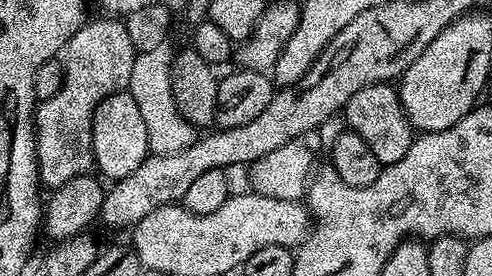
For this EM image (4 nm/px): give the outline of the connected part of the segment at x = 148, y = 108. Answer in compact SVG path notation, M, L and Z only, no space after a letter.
M170 37L162 40L153 50L137 53L128 82L128 92L137 102L146 125L148 150L154 155L182 153L182 149L186 149L198 138L197 128L191 127L186 117L178 113L171 93L170 73L175 54L176 46L174 47L173 38Z

